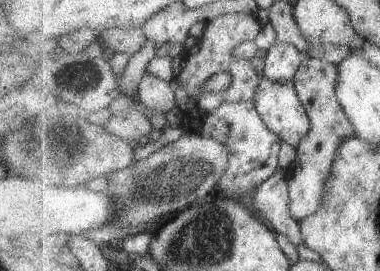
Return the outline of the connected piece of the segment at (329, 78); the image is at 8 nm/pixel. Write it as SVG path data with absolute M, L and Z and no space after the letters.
M307 56L294 77L298 95L312 122L310 133L298 145L295 159L288 167L290 213L298 221L309 218L322 207L326 186L329 185L330 175L334 173L338 150L346 139L356 137L357 129L338 99L338 73L338 62L328 63L326 60Z

